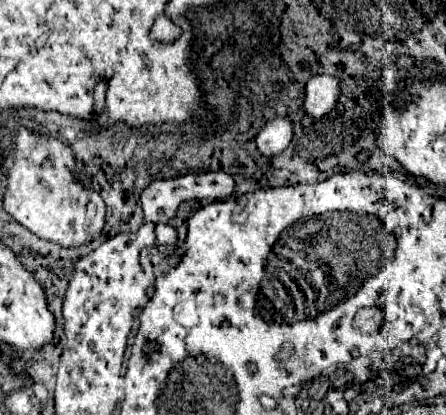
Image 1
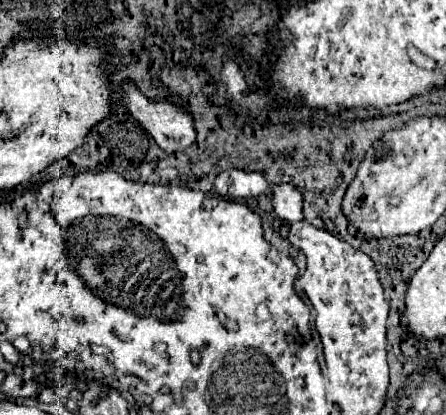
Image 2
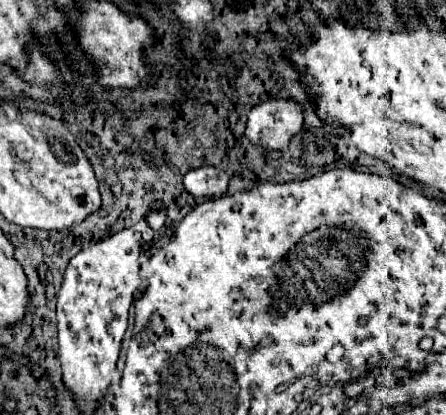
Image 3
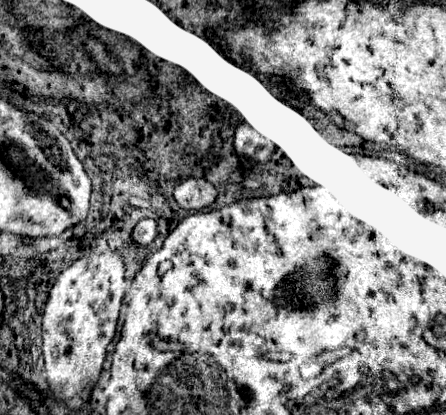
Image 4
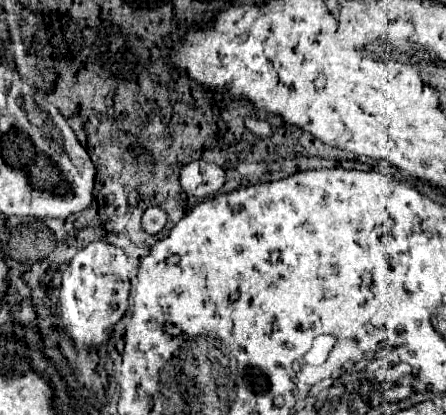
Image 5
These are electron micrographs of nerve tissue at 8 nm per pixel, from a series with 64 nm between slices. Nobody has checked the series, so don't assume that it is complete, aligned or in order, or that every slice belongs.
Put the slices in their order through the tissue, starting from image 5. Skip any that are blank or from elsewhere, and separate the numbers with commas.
5, 4, 3, 2, 1

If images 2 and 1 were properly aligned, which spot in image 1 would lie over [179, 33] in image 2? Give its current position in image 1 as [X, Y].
[266, 33]

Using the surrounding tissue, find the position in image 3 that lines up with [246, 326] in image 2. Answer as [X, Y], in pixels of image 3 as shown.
[199, 326]

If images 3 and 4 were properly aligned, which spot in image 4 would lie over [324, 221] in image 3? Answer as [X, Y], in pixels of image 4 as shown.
[314, 236]

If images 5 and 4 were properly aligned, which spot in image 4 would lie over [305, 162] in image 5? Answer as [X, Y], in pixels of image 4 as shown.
[294, 178]

